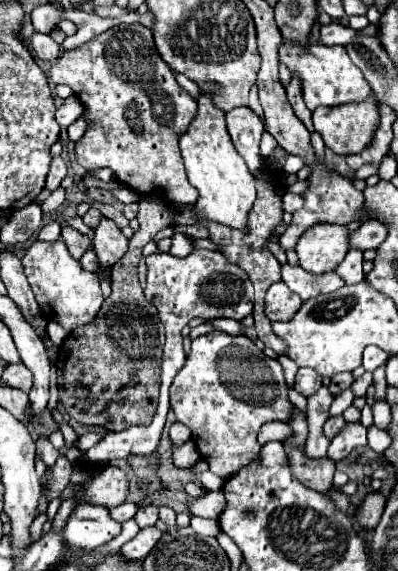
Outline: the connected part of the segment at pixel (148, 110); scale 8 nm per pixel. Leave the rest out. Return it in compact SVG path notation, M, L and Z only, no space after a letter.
M120 24L98 36L80 48L66 50L50 70L50 78L56 84L66 84L84 104L84 120L88 124L86 134L76 142L76 160L86 170L110 168L114 178L128 186L130 190L152 196L154 192L164 192L164 198L174 204L194 204L198 192L190 186L186 170L182 166L182 156L178 154L178 138L188 130L194 114L198 114L198 104L190 94L180 88L170 66L160 58L152 30L142 24Z

